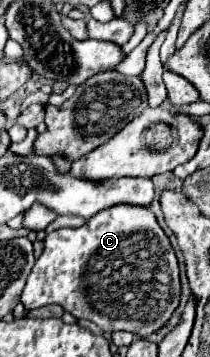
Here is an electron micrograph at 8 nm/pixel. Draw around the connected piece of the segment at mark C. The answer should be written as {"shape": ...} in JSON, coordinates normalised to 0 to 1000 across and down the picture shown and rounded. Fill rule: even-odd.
{"shape":[[[552,574],[552,585],[467,597],[371,641],[276,641],[229,653],[210,669],[210,709],[171,725],[171,742],[124,782],[95,849],[124,871],[267,849],[314,877],[343,877],[362,894],[419,894],[505,933],[619,927],[657,944],[705,944],[810,899],[857,849],[848,725],[810,669],[714,585],[657,585],[648,574]]]}

